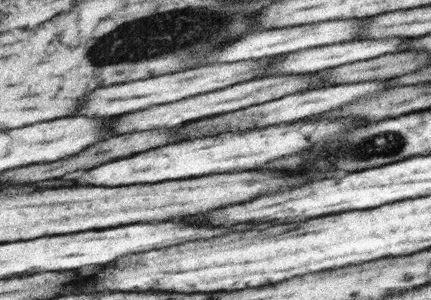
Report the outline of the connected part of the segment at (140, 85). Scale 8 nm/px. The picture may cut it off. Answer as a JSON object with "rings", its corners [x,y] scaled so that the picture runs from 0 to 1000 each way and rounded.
{"rings":[[[603,197],[603,203],[561,203],[561,210],[510,210],[510,217],[478,217],[459,230],[436,230],[418,243],[394,243],[394,250],[371,250],[353,263],[329,263],[329,270],[306,270],[306,277],[283,277],[283,283],[260,283],[246,290],[241,303],[223,303],[223,317],[204,317],[204,343],[195,343],[190,370],[181,383],[200,390],[255,390],[255,383],[283,383],[283,377],[306,377],[320,363],[343,363],[353,350],[376,350],[376,343],[399,343],[418,337],[432,323],[450,323],[464,310],[520,297],[575,263],[589,263],[608,223],[617,223],[626,197]]]}

